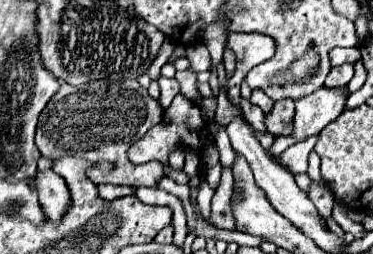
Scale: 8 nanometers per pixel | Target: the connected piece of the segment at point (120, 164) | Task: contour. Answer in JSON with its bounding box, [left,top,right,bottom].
[37,80,163,188]

